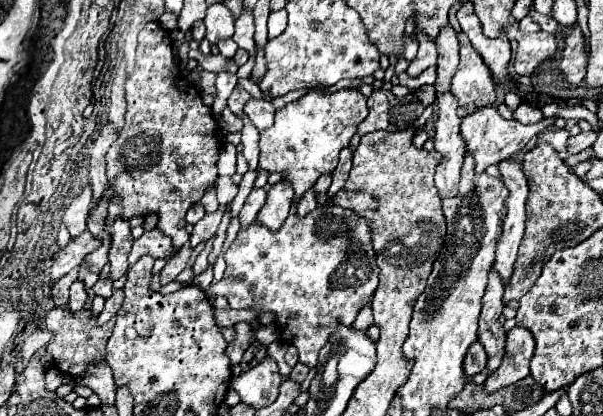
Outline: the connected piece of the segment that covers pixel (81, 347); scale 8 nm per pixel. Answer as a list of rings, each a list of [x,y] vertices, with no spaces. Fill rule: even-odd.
[[[59,306],[47,312],[45,324],[47,324],[47,330],[53,334],[53,338],[47,344],[47,352],[53,356],[57,370],[65,376],[79,378],[85,372],[89,362],[103,360],[105,344],[111,336],[115,320],[109,320],[105,326],[97,326],[97,318],[91,318],[91,312],[85,312],[85,310],[69,312],[67,306]]]

